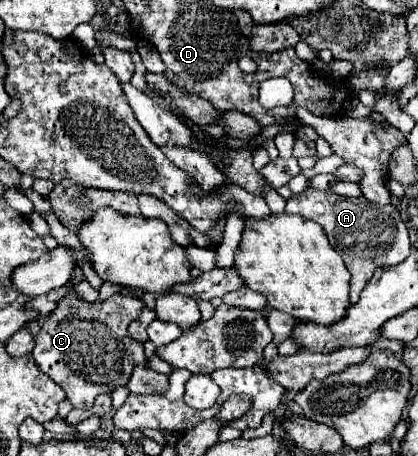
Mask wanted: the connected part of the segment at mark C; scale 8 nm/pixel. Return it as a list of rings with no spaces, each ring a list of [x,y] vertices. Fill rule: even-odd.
[[[74,282],[66,290],[68,294],[54,312],[24,326],[36,340],[32,358],[38,368],[66,392],[74,408],[90,408],[96,396],[112,394],[118,386],[126,386],[134,366],[148,366],[144,344],[128,334],[128,324],[140,316],[144,304],[140,298],[122,294],[114,294],[104,302],[86,302],[78,298]]]

